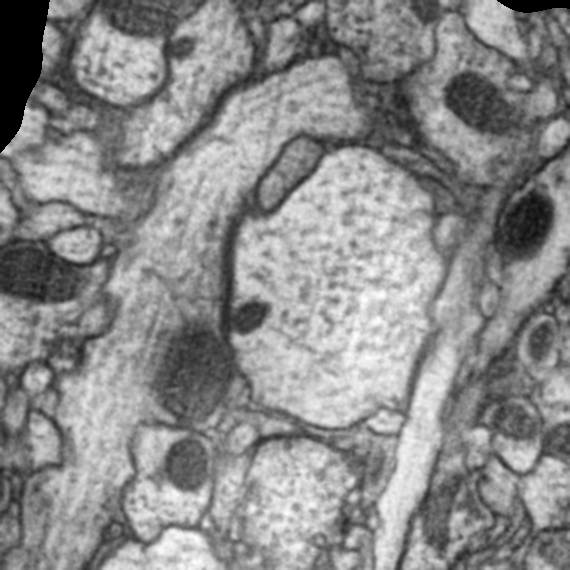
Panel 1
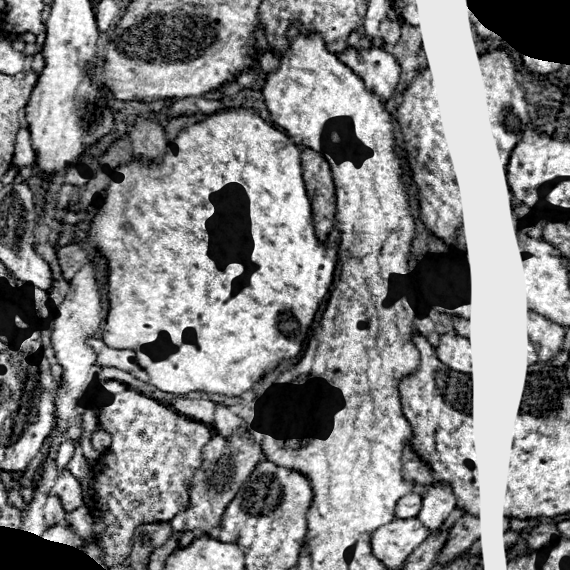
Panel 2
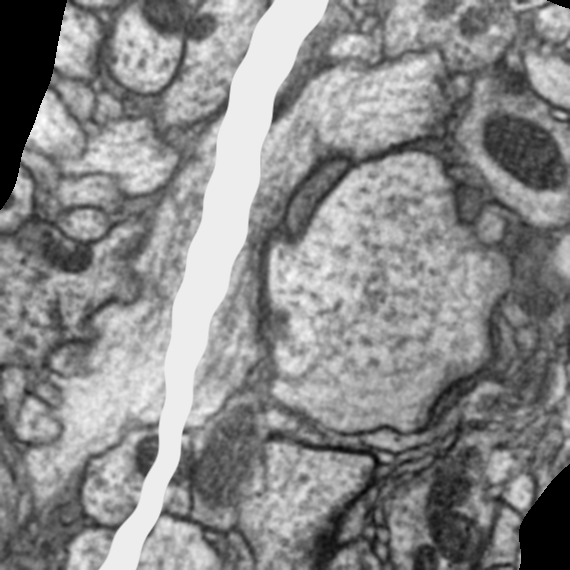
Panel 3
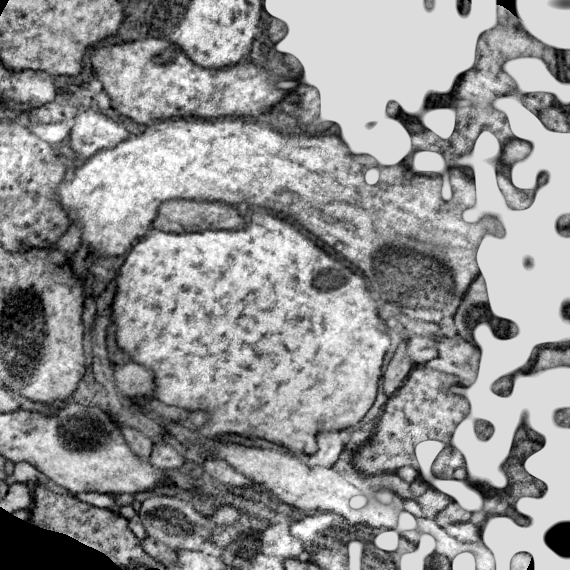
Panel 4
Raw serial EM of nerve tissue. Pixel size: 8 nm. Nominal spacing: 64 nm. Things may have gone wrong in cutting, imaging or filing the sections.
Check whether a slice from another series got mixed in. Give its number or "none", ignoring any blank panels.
none

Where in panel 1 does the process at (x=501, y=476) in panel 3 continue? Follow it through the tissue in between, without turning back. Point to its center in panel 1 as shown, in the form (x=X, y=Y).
(x=476, y=442)

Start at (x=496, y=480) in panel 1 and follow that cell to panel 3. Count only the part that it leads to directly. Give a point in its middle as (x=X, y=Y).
(x=504, y=548)

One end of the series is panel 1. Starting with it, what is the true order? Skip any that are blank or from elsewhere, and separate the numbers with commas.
1, 4, 2, 3

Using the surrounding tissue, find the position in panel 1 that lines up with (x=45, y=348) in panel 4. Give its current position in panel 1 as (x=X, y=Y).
(x=484, y=139)

